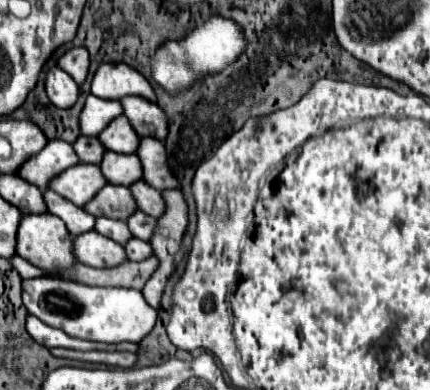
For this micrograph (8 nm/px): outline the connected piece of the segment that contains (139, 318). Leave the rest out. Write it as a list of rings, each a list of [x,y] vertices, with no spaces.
[[[35,277],[23,281],[23,305],[29,315],[39,317],[47,325],[59,327],[71,337],[101,343],[139,343],[157,323],[157,311],[141,297],[141,291],[121,287],[89,287],[69,279]]]

